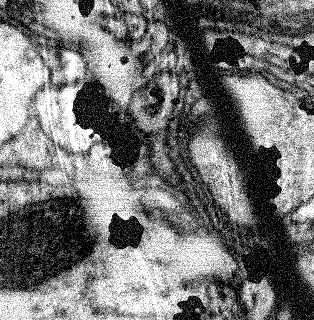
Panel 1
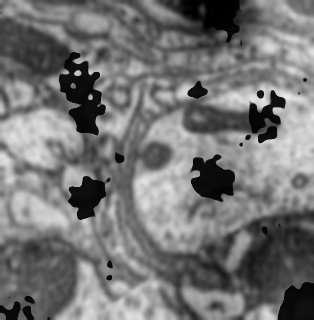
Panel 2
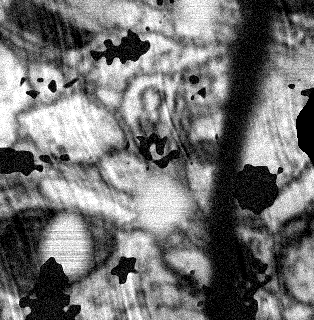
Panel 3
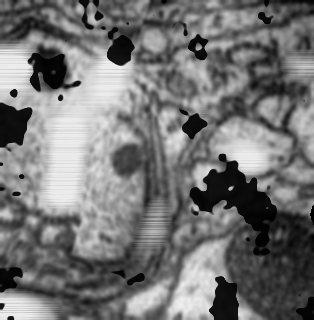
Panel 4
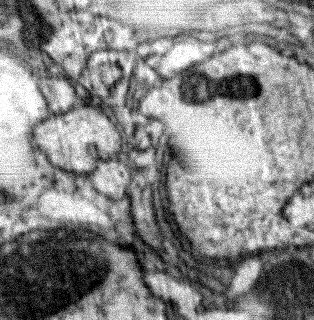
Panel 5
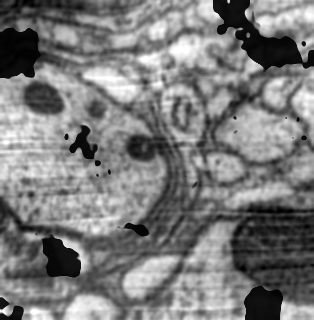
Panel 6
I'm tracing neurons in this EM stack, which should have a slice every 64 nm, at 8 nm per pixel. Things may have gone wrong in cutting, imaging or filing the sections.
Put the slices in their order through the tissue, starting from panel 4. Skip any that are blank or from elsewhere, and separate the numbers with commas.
4, 1, 6, 3, 5, 2

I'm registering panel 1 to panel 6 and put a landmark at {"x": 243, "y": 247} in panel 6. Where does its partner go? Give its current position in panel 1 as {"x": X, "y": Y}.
{"x": 89, "y": 238}

